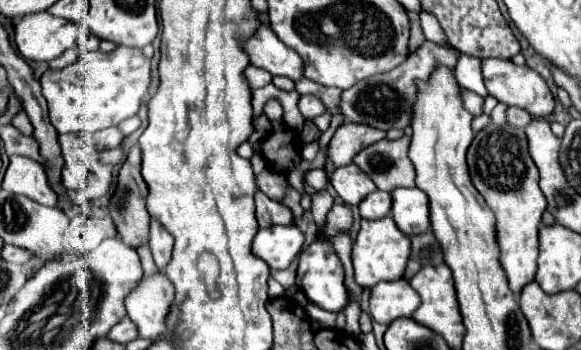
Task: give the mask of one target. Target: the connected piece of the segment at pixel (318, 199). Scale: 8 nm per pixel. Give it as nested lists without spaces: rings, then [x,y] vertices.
[[[316,191],[312,195],[312,215],[314,215],[316,225],[322,225],[326,221],[326,213],[330,211],[332,203],[334,203],[334,199],[328,191]]]

